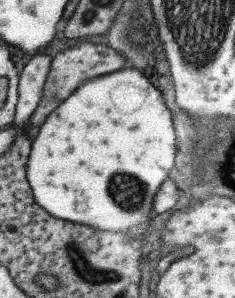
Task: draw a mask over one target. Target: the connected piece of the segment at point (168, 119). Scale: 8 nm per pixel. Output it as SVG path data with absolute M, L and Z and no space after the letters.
M124 69L116 73L108 73L86 80L64 103L60 103L44 121L44 125L39 127L37 136L32 140L30 147L30 157L28 157L28 183L32 183L32 189L36 191L36 201L54 217L72 221L72 223L82 223L91 225L102 231L130 231L132 234L144 235L154 219L154 195L158 193L160 185L170 178L171 171L176 165L176 129L174 129L174 115L170 113L162 91L138 69Z

